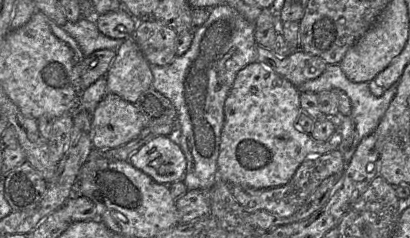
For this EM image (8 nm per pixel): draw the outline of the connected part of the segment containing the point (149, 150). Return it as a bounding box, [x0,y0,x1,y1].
[128,136,186,186]

